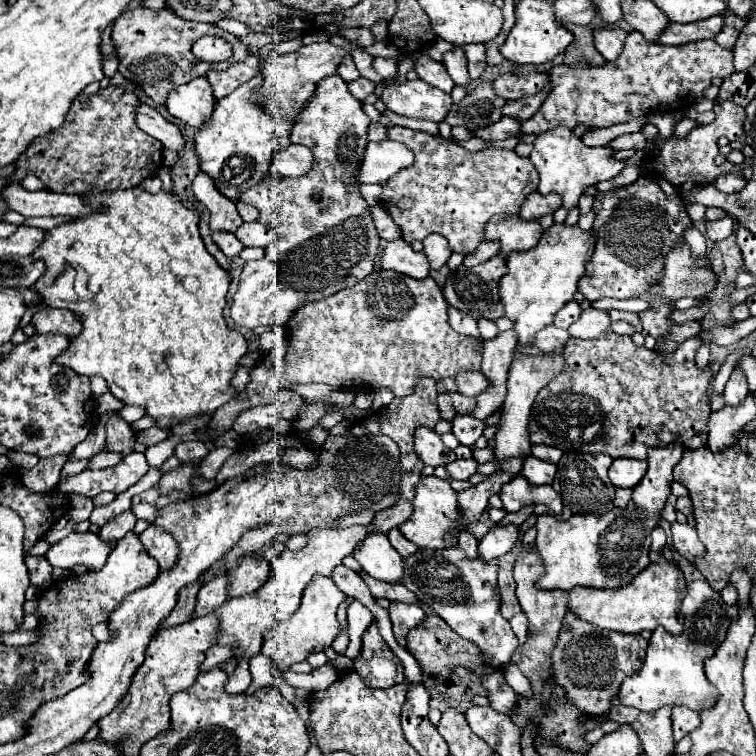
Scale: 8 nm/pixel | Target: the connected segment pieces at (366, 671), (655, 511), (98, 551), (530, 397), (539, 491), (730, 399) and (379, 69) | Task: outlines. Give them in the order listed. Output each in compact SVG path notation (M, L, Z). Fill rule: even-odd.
M376 623L362 637L362 651L354 661L354 671L374 689L388 689L404 681L404 667L380 637Z
M674 443L674 447L650 449L648 455L648 471L644 479L634 487L634 503L648 515L660 515L664 503L670 495L672 485L672 469L682 459L684 449Z
M92 531L70 533L62 541L54 543L44 557L60 569L72 569L76 565L84 565L88 569L102 569L114 547L114 541L104 541L98 533Z
M558 351L558 355L546 355L546 357L538 357L538 355L526 355L522 359L514 359L508 371L508 395L506 401L502 405L502 413L500 413L500 423L498 423L498 431L494 435L494 451L496 451L496 473L502 471L500 461L512 459L512 457L528 457L532 443L530 443L530 411L532 411L532 403L538 395L538 391L542 387L546 387L562 369L562 351Z
M516 475L510 483L500 489L500 499L504 503L504 511L514 513L526 505L546 505L554 515L562 513L562 499L552 487L534 487L526 481L526 477Z
M730 375L730 381L726 383L724 389L724 401L730 407L738 407L746 397L748 397L748 387L746 387L746 377L744 375Z
M374 59L372 61L372 69L382 77L382 79L390 79L396 75L398 65L394 59Z

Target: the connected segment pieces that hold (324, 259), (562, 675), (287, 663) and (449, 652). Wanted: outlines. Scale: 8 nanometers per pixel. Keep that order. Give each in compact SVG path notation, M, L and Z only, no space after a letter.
M340 75L324 77L314 95L302 107L298 121L292 127L292 141L310 147L314 153L314 167L310 175L302 179L266 179L238 195L240 201L254 205L260 211L258 223L276 231L276 239L266 247L266 255L260 261L248 261L240 275L240 285L234 295L230 317L236 325L254 329L258 325L284 325L298 307L310 301L326 299L344 287L362 281L372 273L380 247L380 237L368 209L366 199L360 195L360 167L368 145L368 115L362 111L362 103L348 91L348 83L342 83Z
M566 613L562 623L562 635L554 649L554 679L566 687L566 693L578 707L590 711L590 715L602 715L608 711L610 701L618 695L626 677L636 675L646 659L648 641L642 635L622 635L616 631L598 631L582 619L574 619Z
M318 577L310 587L306 587L302 603L298 611L282 623L276 623L270 631L264 634L264 641L260 653L270 657L280 673L290 671L290 667L298 661L304 661L310 653L324 651L326 647L332 645L336 635L340 633L340 623L336 619L336 609L344 601L344 593L334 585L332 579Z
M436 615L426 617L422 621L422 627L410 631L406 639L406 649L414 655L422 669L422 683L430 691L430 707L440 709L442 713L446 709L456 709L464 713L472 707L474 695L488 695L480 683L480 675L490 671L490 665L484 661L478 647L456 635L444 619Z

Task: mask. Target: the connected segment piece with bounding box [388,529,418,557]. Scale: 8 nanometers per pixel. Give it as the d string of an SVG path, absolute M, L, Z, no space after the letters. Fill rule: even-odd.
M398 529L390 531L390 533L388 533L388 539L390 539L392 547L394 547L402 557L410 557L410 555L414 555L414 553L418 551L418 547L416 547L412 541L408 541Z

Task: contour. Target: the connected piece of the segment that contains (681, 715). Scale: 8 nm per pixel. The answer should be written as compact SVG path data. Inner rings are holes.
M676 705L672 709L672 727L674 727L676 741L680 741L684 735L688 735L698 725L700 725L700 715L696 711L690 711L684 705Z

